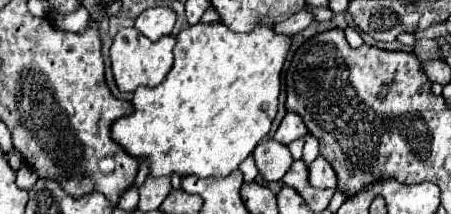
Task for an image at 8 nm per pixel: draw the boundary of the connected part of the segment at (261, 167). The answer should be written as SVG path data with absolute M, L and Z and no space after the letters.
M266 139L258 143L252 157L256 159L258 171L266 181L280 181L294 161L288 147L274 139Z

